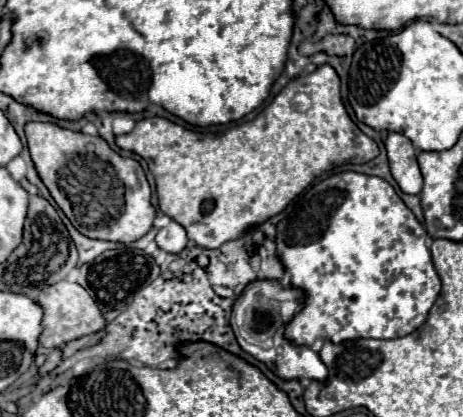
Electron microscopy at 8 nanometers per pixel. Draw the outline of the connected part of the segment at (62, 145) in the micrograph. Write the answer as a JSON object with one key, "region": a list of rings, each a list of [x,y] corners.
{"region":[[[29,123],[25,135],[41,181],[81,235],[117,243],[133,243],[147,235],[153,227],[151,191],[135,159],[117,155],[101,137],[61,129],[55,123]]]}

